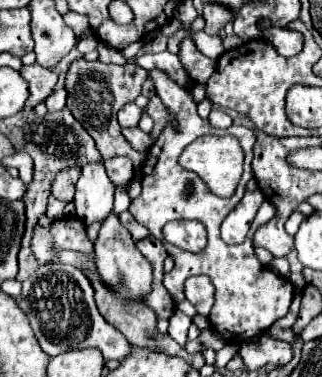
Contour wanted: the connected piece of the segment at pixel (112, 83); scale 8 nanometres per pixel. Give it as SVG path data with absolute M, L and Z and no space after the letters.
M77 58L69 64L67 78L65 78L65 90L67 90L67 108L69 112L83 124L83 128L89 132L89 136L95 140L97 150L103 158L113 156L127 156L133 160L133 166L137 174L141 172L145 154L133 150L129 142L123 138L121 128L117 124L117 112L127 102L133 102L141 94L141 84L147 78L147 70L143 70L137 64L107 64L101 60L89 62L85 58Z

